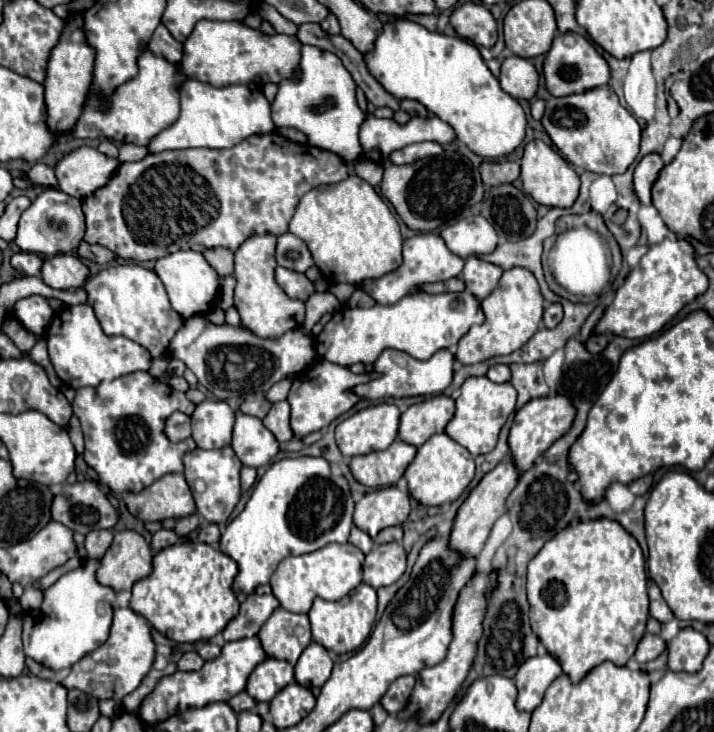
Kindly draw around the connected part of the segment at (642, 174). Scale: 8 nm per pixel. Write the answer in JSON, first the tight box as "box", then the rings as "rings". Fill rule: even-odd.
{"box":[633,153,663,205],"rings":[[[649,153],[645,155],[639,165],[635,167],[635,173],[633,173],[633,185],[635,185],[635,193],[639,197],[641,203],[645,205],[651,205],[651,187],[659,175],[659,171],[663,169],[663,159],[661,155],[657,153]]]}

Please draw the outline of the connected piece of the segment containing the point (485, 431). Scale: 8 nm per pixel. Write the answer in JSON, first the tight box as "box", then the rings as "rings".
{"box":[445,377,517,457],"rings":[[[469,377],[459,389],[459,397],[455,399],[457,409],[453,419],[447,423],[445,433],[469,449],[469,453],[475,457],[489,453],[497,445],[499,431],[507,417],[515,411],[515,399],[517,393],[511,383],[493,383],[489,377]]]}

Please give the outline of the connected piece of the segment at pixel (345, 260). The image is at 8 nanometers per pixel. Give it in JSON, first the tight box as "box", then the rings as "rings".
{"box":[289,175,401,285],"rings":[[[357,175],[303,195],[289,231],[307,243],[315,265],[329,283],[359,285],[363,279],[383,277],[401,265],[399,223],[377,191]]]}

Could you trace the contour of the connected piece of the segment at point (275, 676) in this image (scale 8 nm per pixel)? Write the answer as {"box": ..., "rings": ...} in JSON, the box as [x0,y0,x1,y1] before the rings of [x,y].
{"box":[245,659,293,701],"rings":[[[265,659],[249,675],[245,691],[255,701],[271,701],[277,691],[293,683],[293,665],[281,659]]]}

